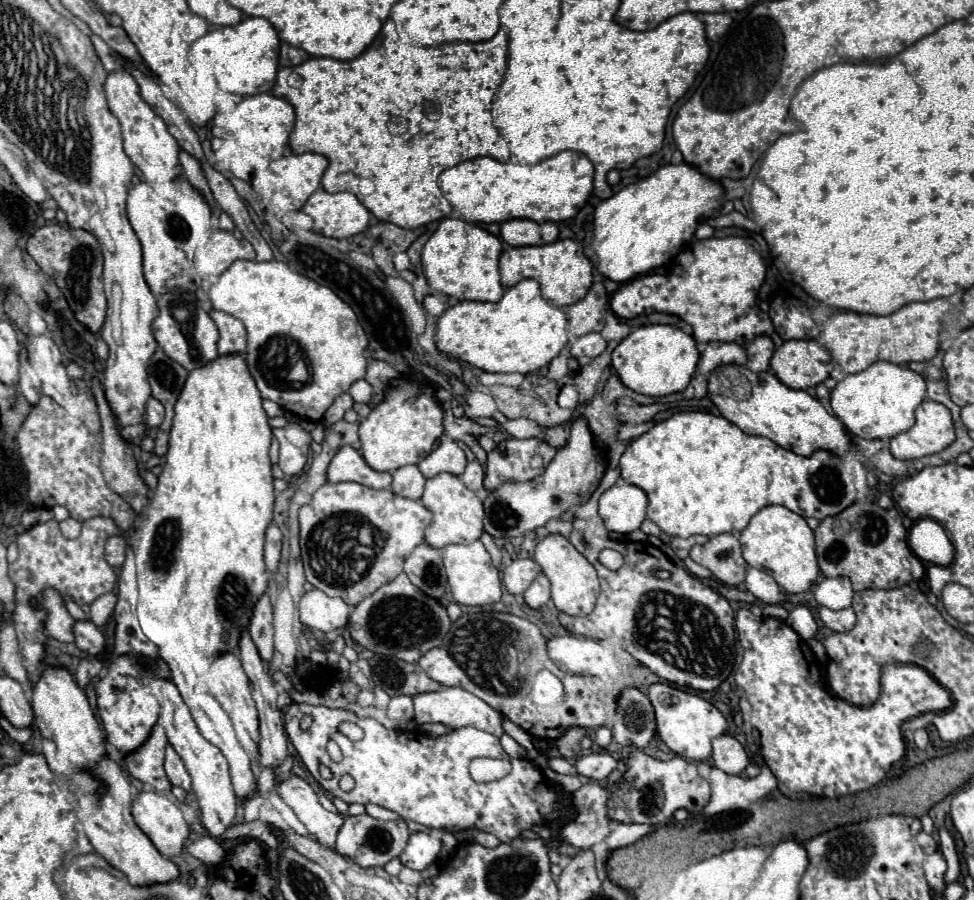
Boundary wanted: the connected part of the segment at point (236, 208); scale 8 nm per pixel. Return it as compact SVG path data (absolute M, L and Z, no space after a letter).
M202 163L204 165L204 175L208 177L208 185L210 185L210 191L212 191L212 197L214 201L218 203L218 207L228 213L236 227L242 231L242 235L254 245L256 253L258 253L258 261L272 261L272 249L268 247L268 243L260 237L258 229L254 227L250 215L248 215L248 209L244 205L244 201L240 199L240 195L234 191L232 183L220 173L216 171L210 163Z

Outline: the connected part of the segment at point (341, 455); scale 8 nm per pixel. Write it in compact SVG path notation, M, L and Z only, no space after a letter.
M342 447L328 467L328 481L356 481L372 489L388 489L392 483L392 475L374 471L356 449Z

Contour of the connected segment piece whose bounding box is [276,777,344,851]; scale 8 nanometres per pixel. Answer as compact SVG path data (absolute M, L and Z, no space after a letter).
M290 777L276 785L276 793L294 809L298 819L308 827L310 835L314 835L324 847L332 851L336 849L336 833L340 831L344 817L326 811L306 781L300 777Z

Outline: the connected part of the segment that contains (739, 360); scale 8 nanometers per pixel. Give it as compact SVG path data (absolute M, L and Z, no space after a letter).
M712 341L706 345L700 363L698 363L698 373L708 375L714 367L718 365L728 365L728 363L736 363L736 365L746 365L748 355L746 349L738 343L722 343L722 341Z

